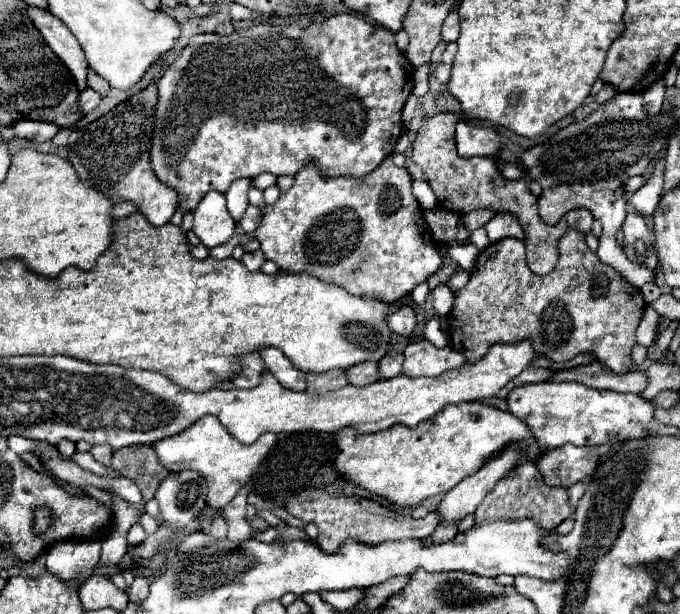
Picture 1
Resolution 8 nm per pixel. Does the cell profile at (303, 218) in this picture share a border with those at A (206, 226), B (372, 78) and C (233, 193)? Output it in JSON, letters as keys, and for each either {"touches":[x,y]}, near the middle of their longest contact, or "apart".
{"A":{"touches":[222,243]},"B":{"touches":[339,175]},"C":{"touches":[247,195]}}

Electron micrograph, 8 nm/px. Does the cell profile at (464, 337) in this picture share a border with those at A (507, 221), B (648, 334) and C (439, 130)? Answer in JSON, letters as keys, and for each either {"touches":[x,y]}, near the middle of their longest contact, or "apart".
{"A":{"touches":[506,237]},"B":{"touches":[639,324]},"C":{"touches":[556,250]}}

